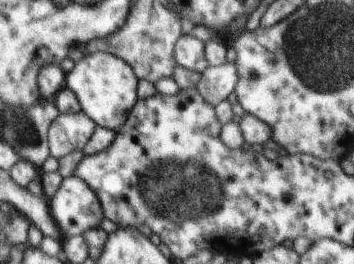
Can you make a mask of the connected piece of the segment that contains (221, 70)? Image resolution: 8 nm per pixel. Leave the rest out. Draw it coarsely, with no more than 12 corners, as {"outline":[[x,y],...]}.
{"outline":[[236,63],[209,66],[196,87],[214,107],[233,93]]}

